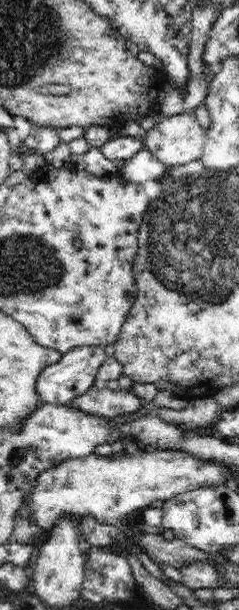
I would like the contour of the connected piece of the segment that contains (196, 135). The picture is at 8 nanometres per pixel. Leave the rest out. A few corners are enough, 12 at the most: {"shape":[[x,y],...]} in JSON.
{"shape":[[193,113],[165,116],[145,149],[169,168],[201,159]]}

